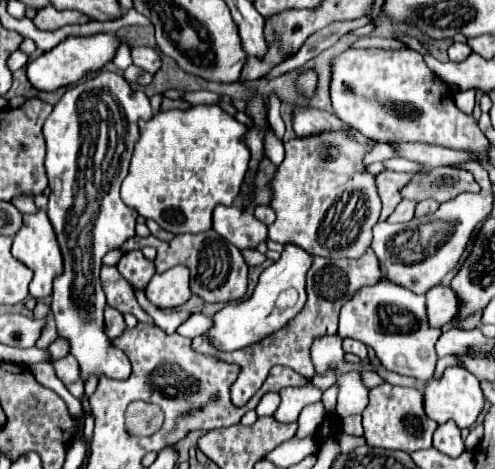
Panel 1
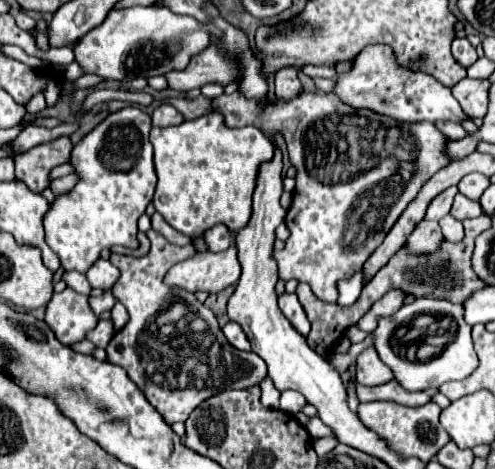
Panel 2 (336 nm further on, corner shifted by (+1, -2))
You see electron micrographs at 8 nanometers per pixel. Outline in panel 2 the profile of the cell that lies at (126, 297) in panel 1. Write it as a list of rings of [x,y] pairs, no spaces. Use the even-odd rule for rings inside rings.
[[[98,259],[90,269],[88,269],[88,281],[92,287],[100,289],[112,289],[112,285],[118,281],[120,271],[106,259]]]

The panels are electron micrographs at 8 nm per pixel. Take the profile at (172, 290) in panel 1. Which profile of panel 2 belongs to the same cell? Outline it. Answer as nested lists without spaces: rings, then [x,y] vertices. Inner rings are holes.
[[[232,243],[224,253],[196,253],[194,257],[176,263],[168,271],[166,283],[182,287],[192,293],[218,293],[234,285],[238,277],[240,263],[236,257],[236,243]]]

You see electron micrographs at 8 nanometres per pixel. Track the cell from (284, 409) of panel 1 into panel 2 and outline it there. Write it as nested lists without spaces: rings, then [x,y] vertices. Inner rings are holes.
[[[282,391],[282,395],[280,395],[280,411],[296,415],[302,409],[302,405],[306,405],[306,401],[298,391]]]

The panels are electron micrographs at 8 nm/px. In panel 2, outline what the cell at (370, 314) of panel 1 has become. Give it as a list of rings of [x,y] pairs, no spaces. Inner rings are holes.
[[[420,297],[390,317],[382,317],[374,331],[374,347],[380,359],[394,371],[396,381],[408,391],[438,389],[446,381],[458,381],[468,377],[478,367],[478,357],[470,337],[472,327],[464,323],[464,307],[444,301],[444,299],[426,299]],[[420,315],[434,315],[434,325],[424,329],[416,327]],[[438,331],[442,341],[428,341],[428,333]]]

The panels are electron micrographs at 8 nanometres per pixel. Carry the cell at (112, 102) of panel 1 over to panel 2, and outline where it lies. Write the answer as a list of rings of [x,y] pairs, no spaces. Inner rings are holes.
[[[126,107],[122,111],[110,113],[92,133],[88,133],[78,145],[74,145],[72,165],[80,175],[80,181],[72,191],[56,197],[56,201],[50,205],[48,213],[44,215],[46,243],[60,257],[60,263],[66,271],[74,269],[86,273],[88,267],[100,257],[102,249],[110,249],[114,245],[122,245],[130,249],[138,247],[136,221],[146,211],[146,205],[152,201],[154,187],[156,187],[152,145],[148,139],[150,127],[152,125],[148,113],[140,111],[138,107]]]

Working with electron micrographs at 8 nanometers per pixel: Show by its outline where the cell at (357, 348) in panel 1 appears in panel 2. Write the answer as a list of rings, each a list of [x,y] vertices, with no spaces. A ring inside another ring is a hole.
[[[368,347],[364,349],[358,359],[356,359],[356,379],[360,385],[382,385],[382,383],[388,383],[394,379],[392,375],[392,369],[378,359],[376,355],[376,349],[374,347]]]

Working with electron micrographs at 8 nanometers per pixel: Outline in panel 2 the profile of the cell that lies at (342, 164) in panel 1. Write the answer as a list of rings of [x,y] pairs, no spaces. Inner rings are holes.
[[[238,91],[232,95],[220,95],[212,99],[212,107],[226,117],[228,127],[246,127],[254,125],[266,135],[282,135],[288,147],[290,163],[298,169],[296,189],[292,205],[286,213],[286,227],[290,237],[286,247],[274,253],[278,265],[278,279],[282,281],[304,281],[316,291],[316,297],[324,303],[338,301],[336,283],[350,279],[358,273],[372,255],[372,251],[384,241],[386,233],[392,229],[396,219],[404,213],[404,207],[416,199],[416,191],[436,173],[440,167],[450,163],[444,155],[446,137],[432,123],[398,123],[392,117],[368,111],[354,109],[346,105],[338,95],[330,93],[300,93],[292,101],[278,99],[274,105],[266,99],[248,99]]]

